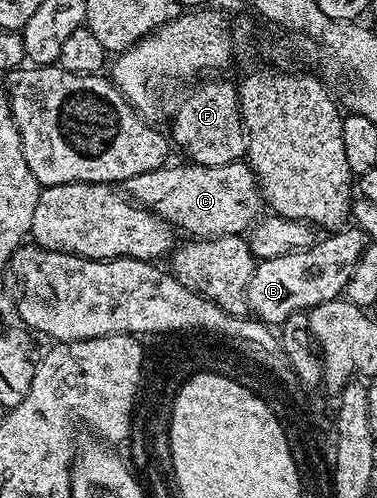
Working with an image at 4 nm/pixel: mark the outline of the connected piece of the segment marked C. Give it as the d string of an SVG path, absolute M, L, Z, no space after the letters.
M189 161L183 164L183 167L163 165L126 180L125 194L179 232L187 231L187 236L199 239L209 239L215 235L245 236L264 211L258 178L254 176L249 162L211 167Z

